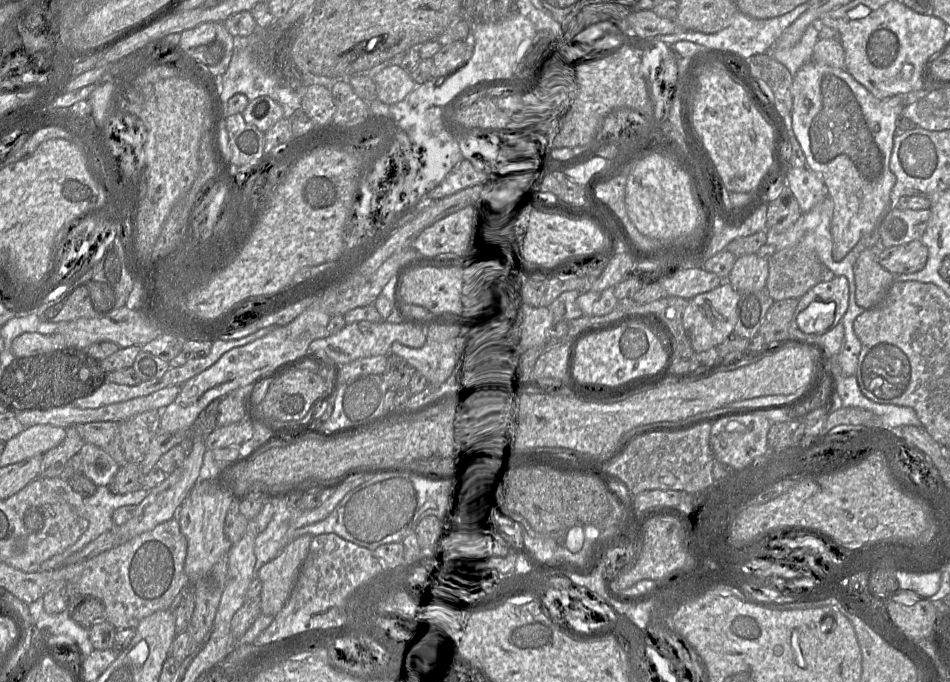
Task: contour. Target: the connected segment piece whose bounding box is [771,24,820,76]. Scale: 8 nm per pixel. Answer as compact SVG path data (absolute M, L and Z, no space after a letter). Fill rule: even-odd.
M819 24L810 25L796 45L787 49L772 50L772 57L794 76L803 65L812 60L814 47L819 40L819 31Z

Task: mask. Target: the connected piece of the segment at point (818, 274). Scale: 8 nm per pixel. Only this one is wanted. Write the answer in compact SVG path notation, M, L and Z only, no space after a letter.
M805 246L777 250L768 260L766 290L774 301L800 298L813 286L827 282L835 274Z

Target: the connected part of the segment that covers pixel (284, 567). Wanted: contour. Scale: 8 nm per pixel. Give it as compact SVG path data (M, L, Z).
M305 534L292 540L278 556L259 569L261 614L275 616L284 607L308 555L312 538Z

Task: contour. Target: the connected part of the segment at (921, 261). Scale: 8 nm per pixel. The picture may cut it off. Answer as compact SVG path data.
M920 240L885 248L878 256L880 265L893 275L912 274L927 262L928 248Z

